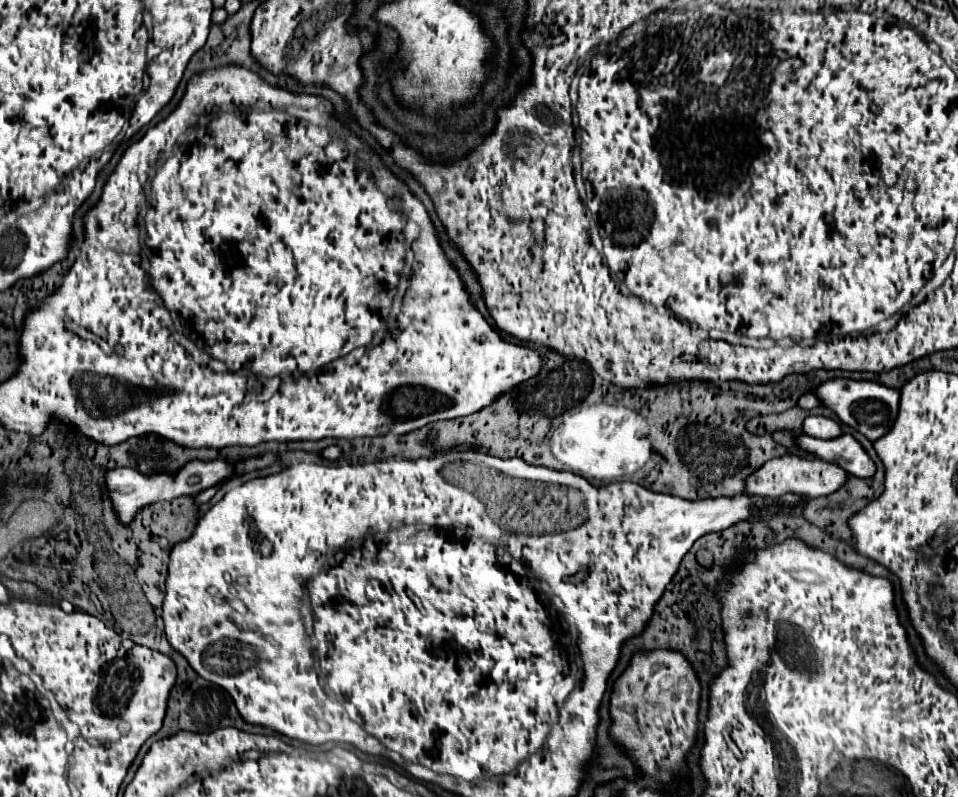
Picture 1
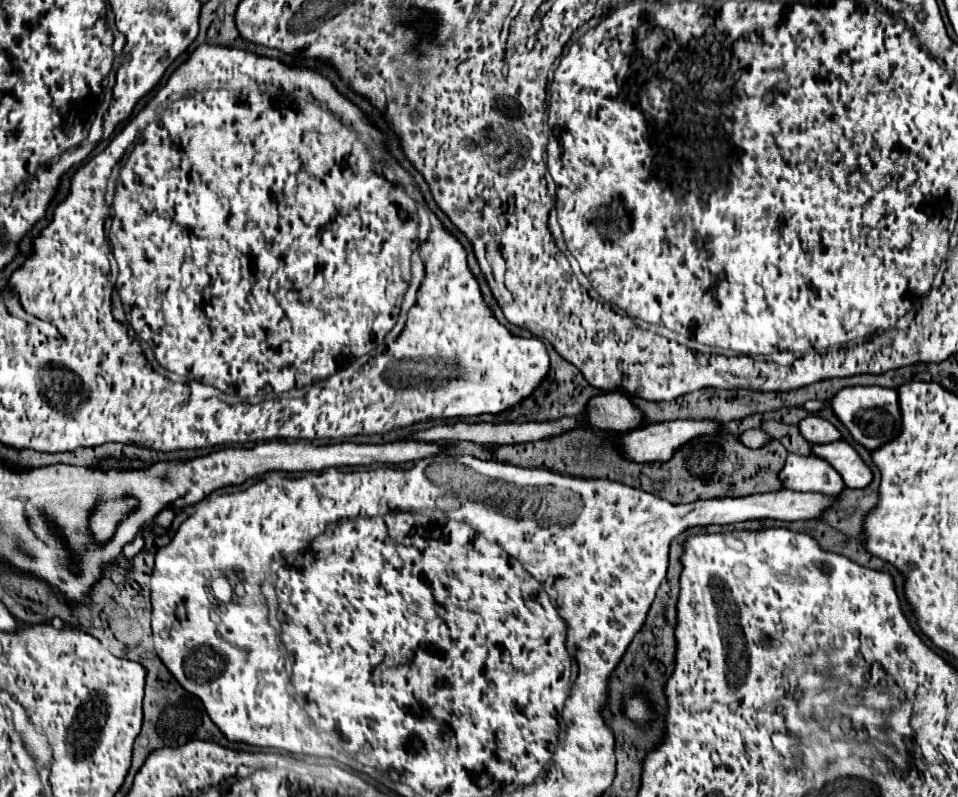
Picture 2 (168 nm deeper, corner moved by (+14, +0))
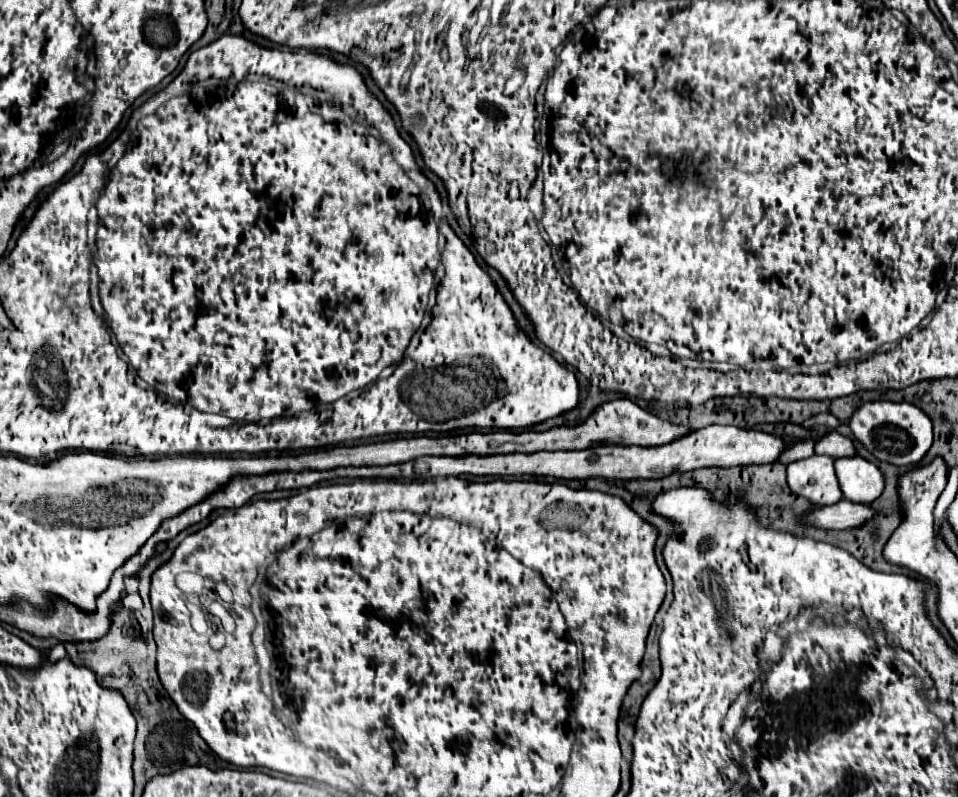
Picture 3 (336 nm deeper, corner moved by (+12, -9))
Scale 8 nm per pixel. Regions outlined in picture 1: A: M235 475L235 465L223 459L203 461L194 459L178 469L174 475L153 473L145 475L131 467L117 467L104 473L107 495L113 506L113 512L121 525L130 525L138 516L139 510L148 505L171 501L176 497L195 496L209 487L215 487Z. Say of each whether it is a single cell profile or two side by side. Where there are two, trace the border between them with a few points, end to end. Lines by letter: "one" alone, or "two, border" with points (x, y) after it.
A: one

